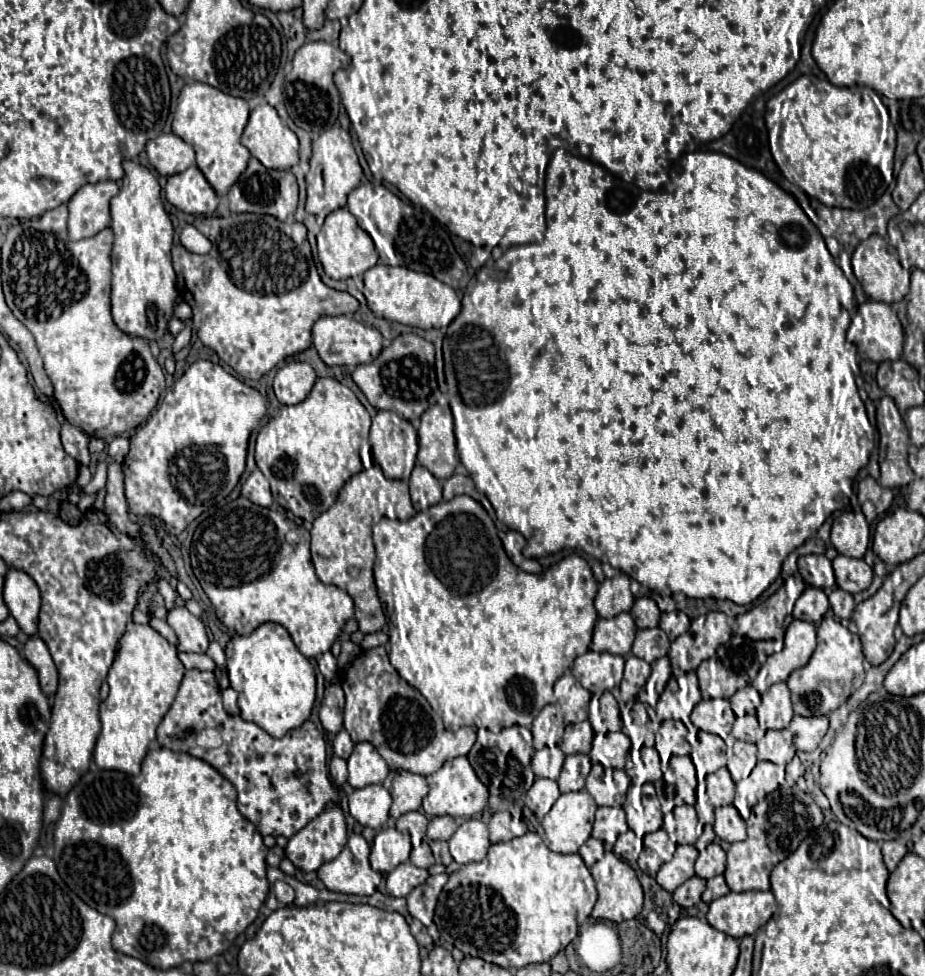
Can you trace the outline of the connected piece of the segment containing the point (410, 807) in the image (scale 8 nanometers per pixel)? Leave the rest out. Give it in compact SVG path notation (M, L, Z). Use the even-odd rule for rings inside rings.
M391 771L383 781L383 787L393 797L389 815L395 819L401 817L403 813L417 811L421 807L421 799L425 797L425 791L429 791L425 777L409 771Z

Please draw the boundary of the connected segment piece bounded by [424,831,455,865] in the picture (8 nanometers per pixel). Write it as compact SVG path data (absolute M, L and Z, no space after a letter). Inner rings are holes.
M427 831L424 839L429 843L436 863L449 865L449 863L455 861L451 851L449 851L449 839L447 841L445 839L429 839Z

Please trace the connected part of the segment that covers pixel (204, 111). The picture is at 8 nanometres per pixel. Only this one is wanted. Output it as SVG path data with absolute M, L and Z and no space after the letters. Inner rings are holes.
M187 83L177 99L177 111L173 119L173 133L189 143L197 153L197 167L203 171L217 195L225 195L229 187L239 179L249 161L249 151L241 145L241 133L249 117L249 103L241 97L227 95L207 83Z

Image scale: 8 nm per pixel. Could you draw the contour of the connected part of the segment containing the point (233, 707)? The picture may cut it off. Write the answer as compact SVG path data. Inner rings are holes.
M225 689L223 691L223 707L229 715L239 715L239 707L237 707L237 693L233 689Z

